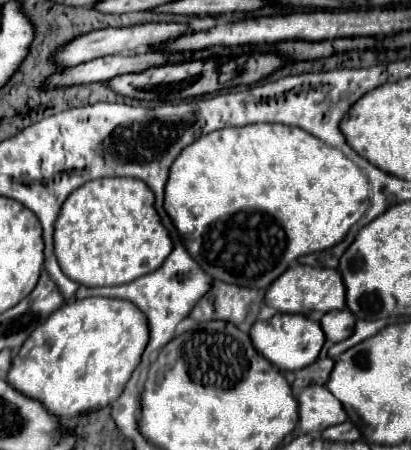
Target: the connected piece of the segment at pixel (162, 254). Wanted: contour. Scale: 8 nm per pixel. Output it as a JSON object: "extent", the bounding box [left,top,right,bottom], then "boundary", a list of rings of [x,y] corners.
{"extent":[53,178,173,288],"boundary":[[[101,178],[85,182],[81,188],[71,192],[61,206],[53,234],[55,256],[63,274],[81,286],[95,288],[127,284],[139,276],[157,270],[169,256],[173,244],[167,230],[161,226],[153,202],[153,192],[137,178]]]}

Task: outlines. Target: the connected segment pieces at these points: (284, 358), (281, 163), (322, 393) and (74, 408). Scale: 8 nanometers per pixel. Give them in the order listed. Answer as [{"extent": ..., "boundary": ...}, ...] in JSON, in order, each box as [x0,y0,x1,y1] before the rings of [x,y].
[{"extent":[249,314,325,372],"boundary":[[[275,314],[273,318],[269,318],[265,322],[257,320],[251,326],[249,334],[251,334],[253,346],[257,348],[257,352],[283,372],[303,370],[305,366],[313,364],[325,342],[321,326],[313,320],[309,320],[307,316],[299,316],[299,314]]]},{"extent":[165,124,369,290],"boundary":[[[249,124],[241,128],[225,128],[211,132],[209,136],[201,136],[201,140],[195,140],[181,156],[173,162],[173,168],[169,170],[169,184],[165,186],[165,210],[175,224],[175,228],[181,234],[181,240],[187,248],[187,252],[201,264],[203,272],[209,274],[215,280],[227,282],[227,284],[241,284],[247,288],[265,290],[277,276],[281,276],[293,260],[297,260],[303,254],[321,252],[335,244],[339,244],[349,228],[365,214],[369,206],[369,180],[365,172],[361,172],[349,158],[345,158],[337,148],[329,148],[319,138],[311,136],[309,132],[303,132],[301,128],[293,126],[281,126],[281,124]]]},{"extent":[297,386,347,434],"boundary":[[[307,386],[297,396],[299,402],[299,430],[309,434],[313,430],[325,430],[329,426],[347,420],[347,414],[339,400],[325,386]]]},{"extent":[7,298,149,416],"boundary":[[[83,298],[63,304],[45,324],[37,326],[29,340],[19,348],[13,358],[11,370],[7,372],[7,382],[21,394],[29,394],[29,398],[41,402],[49,414],[53,416],[81,416],[87,410],[105,408],[115,402],[131,378],[131,372],[137,368],[141,360],[141,352],[149,342],[149,328],[145,316],[127,300],[117,298]]]}]

